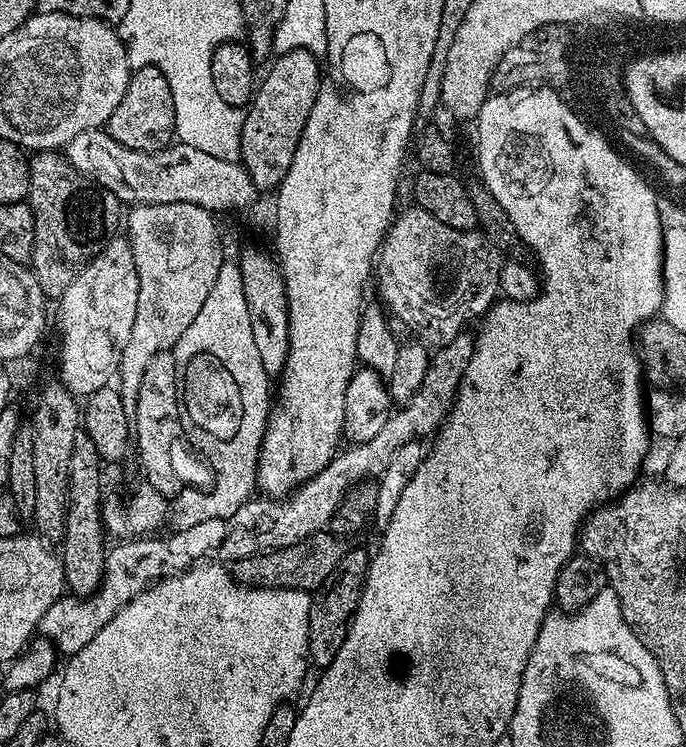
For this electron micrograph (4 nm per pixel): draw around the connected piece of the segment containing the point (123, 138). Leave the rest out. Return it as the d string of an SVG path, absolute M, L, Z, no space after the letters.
M151 64L145 68L137 68L129 75L126 94L122 94L122 102L110 114L106 130L114 142L122 142L122 146L130 146L130 150L153 152L169 147L173 143L176 123L174 122L174 98L170 94L170 82L166 82L166 74Z

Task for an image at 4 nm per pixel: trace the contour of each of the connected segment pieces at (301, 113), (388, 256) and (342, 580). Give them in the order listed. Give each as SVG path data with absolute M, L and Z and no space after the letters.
M304 48L293 52L279 53L267 65L267 67L269 66L268 73L265 76L263 73L250 101L250 107L245 111L242 138L240 139L239 163L244 165L258 190L279 189L280 184L286 178L286 170L290 170L290 162L294 162L294 150L298 150L302 130L306 130L306 118L310 118L310 110L314 110L314 98L318 98L318 90L320 89L322 64L321 61L319 64L316 60L319 60L317 53L307 52Z
M409 206L404 213L397 215L393 219L392 225L388 227L388 232L384 235L384 240L380 243L380 250L378 259L374 264L374 280L380 283L379 299L386 305L387 311L393 317L396 316L404 324L409 324L413 328L415 335L419 337L425 345L441 346L450 342L456 335L465 331L466 324L470 323L472 319L483 317L484 313L496 303L498 293L500 292L500 265L502 263L502 255L494 245L484 236L483 232L479 230L469 230L463 232L462 230L454 230L454 226L446 226L446 222L438 222L438 218L434 218L434 214L430 214L426 210L415 206Z
M356 548L345 551L342 562L334 566L334 570L311 593L310 618L308 619L308 659L317 669L323 670L334 662L334 654L342 650L342 642L346 642L348 627L352 621L354 610L358 610L358 598L362 598L364 579L368 573L369 553Z

